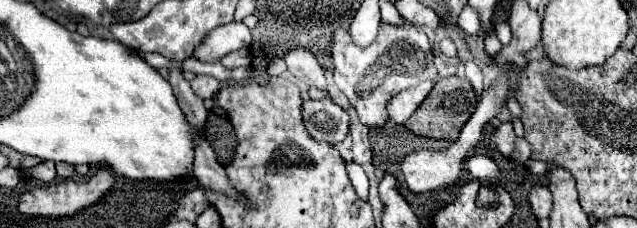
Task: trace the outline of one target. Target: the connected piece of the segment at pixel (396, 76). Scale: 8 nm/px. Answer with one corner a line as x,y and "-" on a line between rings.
381,24
375,42
369,48
357,48
351,42
347,30
335,30
331,58
335,64
335,84
349,98
349,102
359,114
359,120
369,128
381,126
385,124
385,120
389,120
387,102
395,94
399,94
405,88
417,86
425,80
439,80
427,34
413,24

